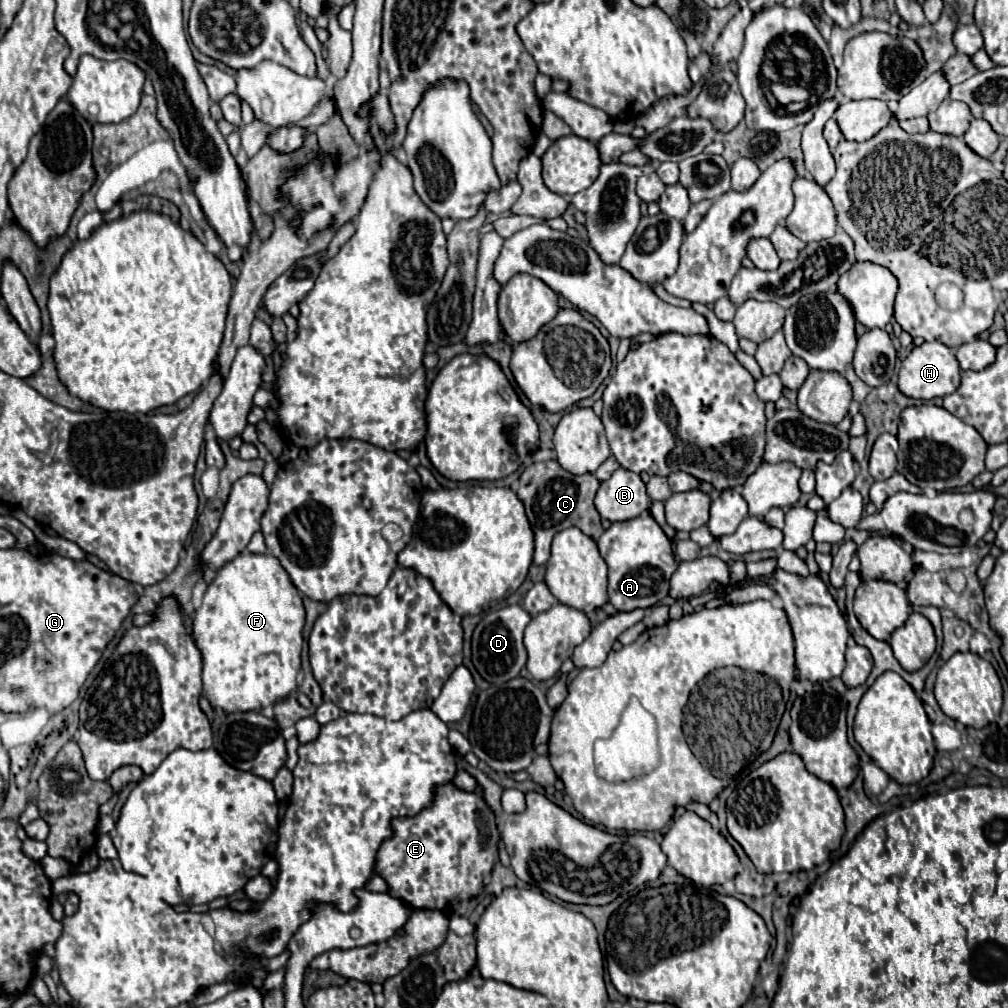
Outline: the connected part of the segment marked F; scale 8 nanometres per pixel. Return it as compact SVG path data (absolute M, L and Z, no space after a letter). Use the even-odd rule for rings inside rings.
M243 550L235 560L223 564L207 586L203 604L193 620L193 638L203 656L203 688L211 706L219 706L225 712L247 712L287 698L289 692L297 688L297 674L301 670L299 654L303 644L303 624L305 610L301 594L275 556Z

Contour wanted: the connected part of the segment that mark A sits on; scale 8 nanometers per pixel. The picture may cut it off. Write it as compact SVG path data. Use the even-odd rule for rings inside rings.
M649 512L625 522L613 522L597 540L599 552L609 566L609 602L619 612L657 606L669 596L669 580L677 570L679 560L673 554L671 540Z

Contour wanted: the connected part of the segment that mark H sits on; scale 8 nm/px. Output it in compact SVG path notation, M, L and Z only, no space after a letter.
M933 340L933 342L923 342L921 346L915 346L911 354L903 360L901 370L899 370L899 390L905 396L917 398L917 400L933 400L937 396L949 396L959 388L961 380L961 368L955 356L955 350Z

